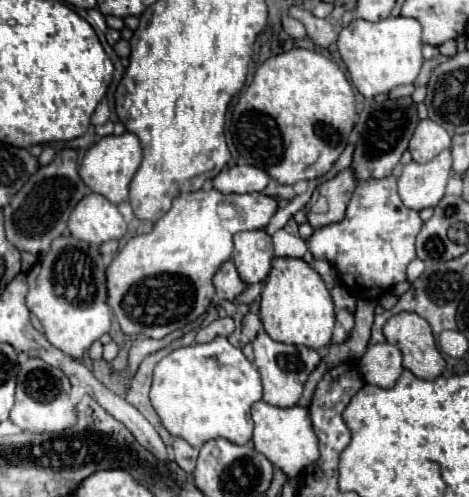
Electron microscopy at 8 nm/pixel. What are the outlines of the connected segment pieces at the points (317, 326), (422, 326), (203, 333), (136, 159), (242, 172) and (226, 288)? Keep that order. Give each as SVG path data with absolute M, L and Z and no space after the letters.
M277 257L271 263L271 273L261 293L261 323L267 335L275 341L289 345L305 345L311 349L321 349L331 343L335 327L335 307L331 295L315 269L311 269L303 259Z
M415 313L393 315L383 335L389 343L395 343L403 353L403 367L419 379L435 379L445 369L445 359L437 351L429 323Z
M225 317L225 319L215 319L213 323L209 323L207 327L199 329L197 331L197 343L207 343L211 339L215 339L217 335L223 335L223 337L229 337L235 329L235 323L231 317Z
M127 131L123 135L101 137L101 141L97 141L85 153L81 167L79 167L79 175L93 193L99 193L99 195L111 199L111 203L119 205L129 195L129 183L131 183L135 171L139 169L139 163L141 163L141 143L137 139L137 135Z
M235 165L223 169L215 179L213 185L221 193L255 193L263 191L269 183L269 175L253 165Z
M227 261L215 275L213 285L217 289L217 297L219 299L227 299L233 301L237 295L241 295L245 291L245 283L239 279L239 273L233 265L233 261Z

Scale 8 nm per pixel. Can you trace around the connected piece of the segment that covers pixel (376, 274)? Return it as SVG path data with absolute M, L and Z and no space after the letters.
M387 175L383 179L359 181L353 197L347 203L343 221L319 227L307 241L315 259L331 263L343 277L343 287L357 299L379 299L393 285L407 279L407 265L415 255L415 237L423 221L419 211L405 207L397 195L397 179Z

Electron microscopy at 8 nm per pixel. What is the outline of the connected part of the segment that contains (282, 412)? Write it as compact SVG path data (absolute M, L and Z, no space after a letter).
M257 401L253 405L251 417L255 421L255 431L253 431L253 445L259 453L263 453L275 467L283 469L289 477L299 475L305 467L313 465L319 459L319 447L317 439L311 427L309 419L309 409L301 405L293 405L287 409L269 405L265 401Z

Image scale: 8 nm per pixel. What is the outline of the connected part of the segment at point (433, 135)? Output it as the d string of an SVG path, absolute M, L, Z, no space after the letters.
M423 119L417 125L417 129L409 141L409 153L411 153L413 161L417 161L417 163L427 163L435 155L439 155L439 151L449 149L449 147L451 147L449 133L431 119Z

